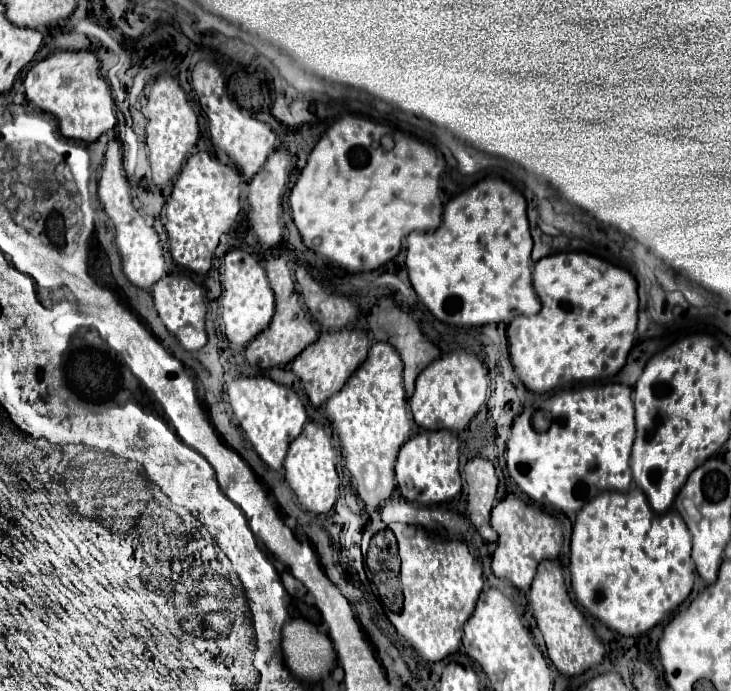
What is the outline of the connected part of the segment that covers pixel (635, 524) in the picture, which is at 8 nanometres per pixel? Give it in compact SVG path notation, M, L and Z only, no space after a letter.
M640 488L628 492L602 492L576 516L570 544L570 572L576 600L610 630L622 636L640 636L672 614L694 585L692 539L676 510L654 512Z

